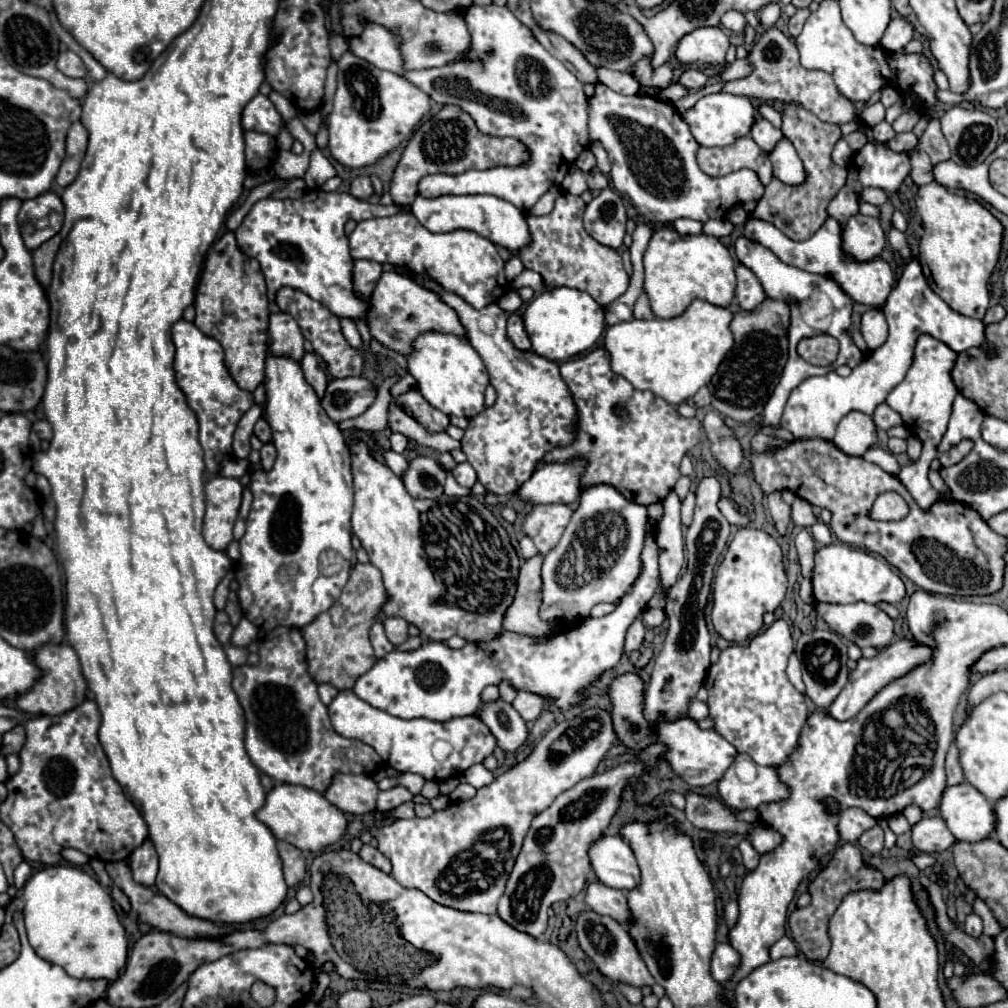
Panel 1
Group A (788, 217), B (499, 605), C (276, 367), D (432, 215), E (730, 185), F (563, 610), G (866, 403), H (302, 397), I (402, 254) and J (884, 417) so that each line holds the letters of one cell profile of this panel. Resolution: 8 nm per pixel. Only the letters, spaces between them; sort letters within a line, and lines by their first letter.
A
B
C H
D
E
F
G
I
J

